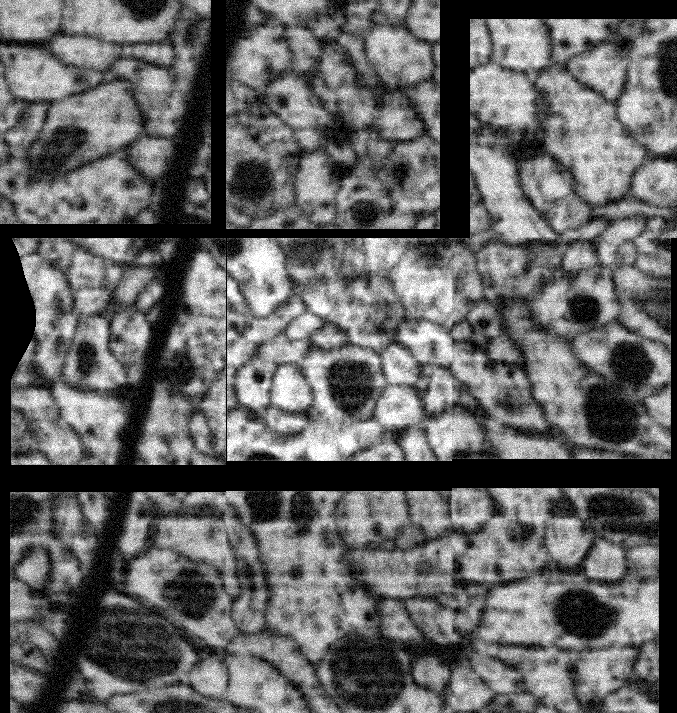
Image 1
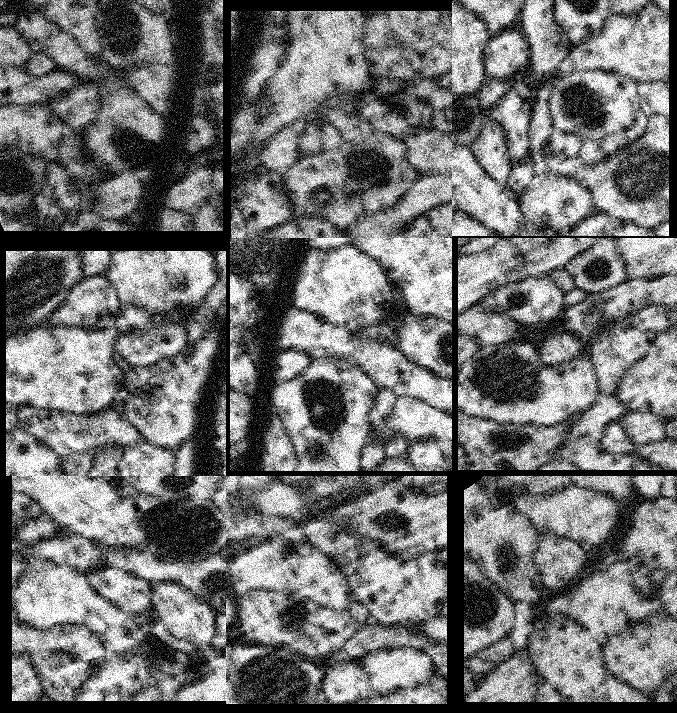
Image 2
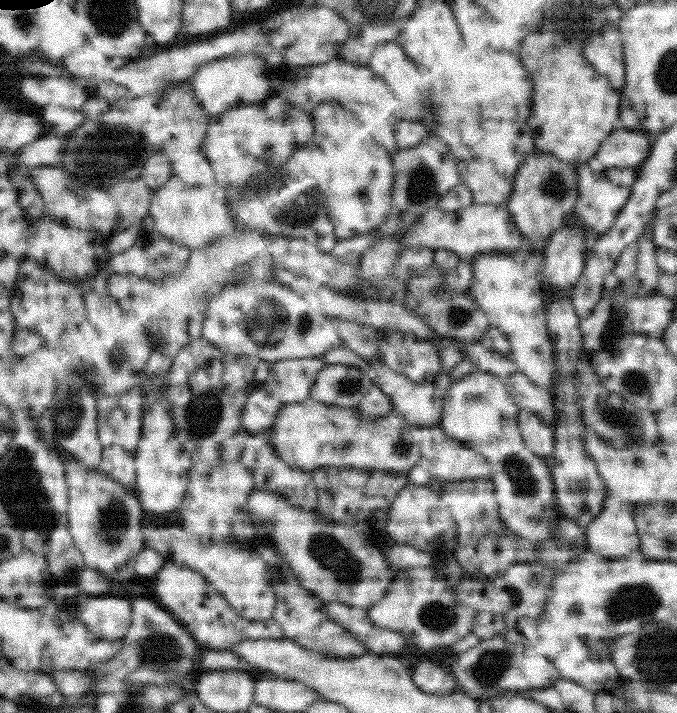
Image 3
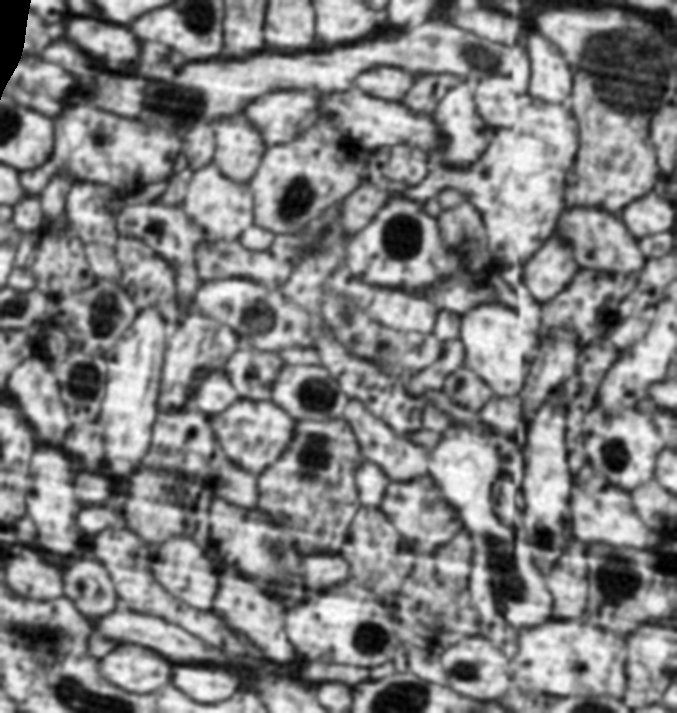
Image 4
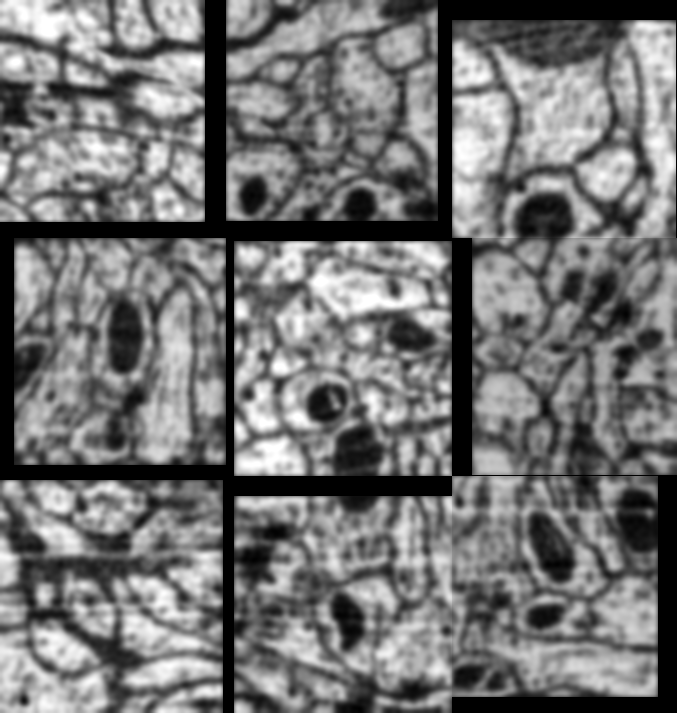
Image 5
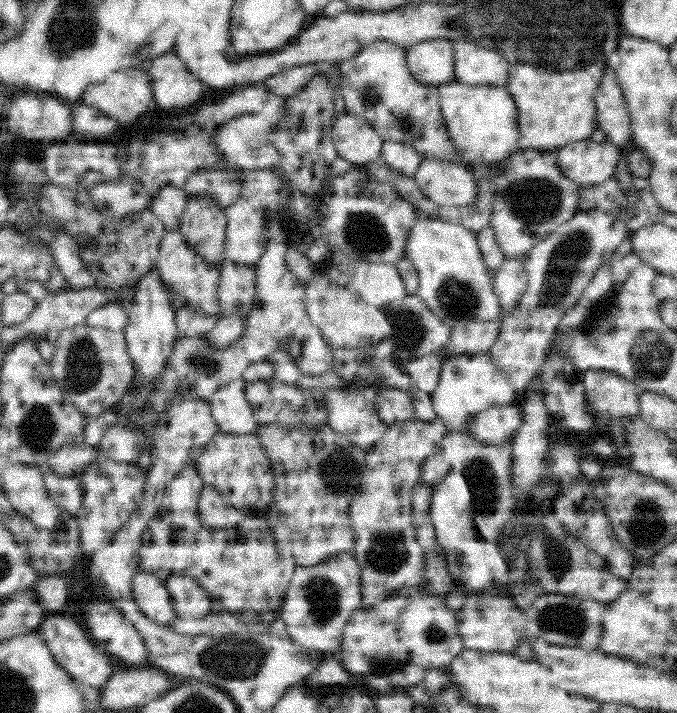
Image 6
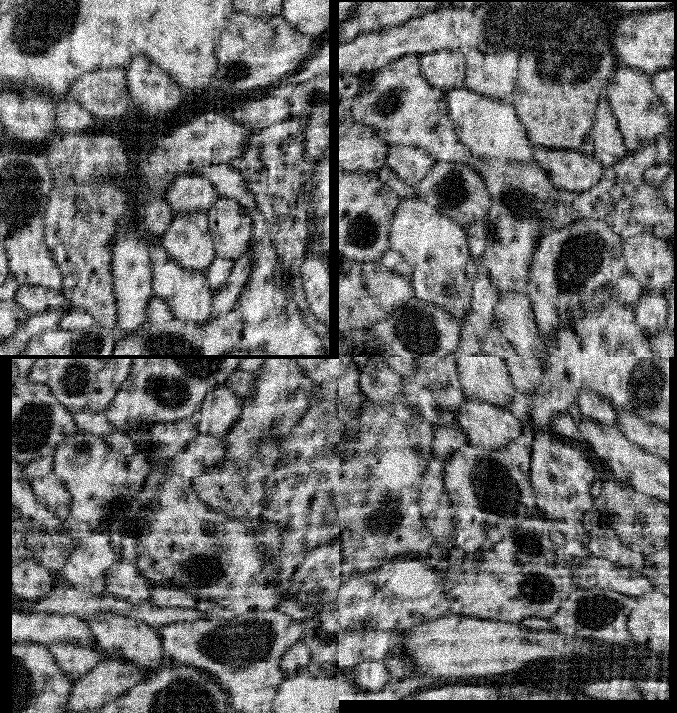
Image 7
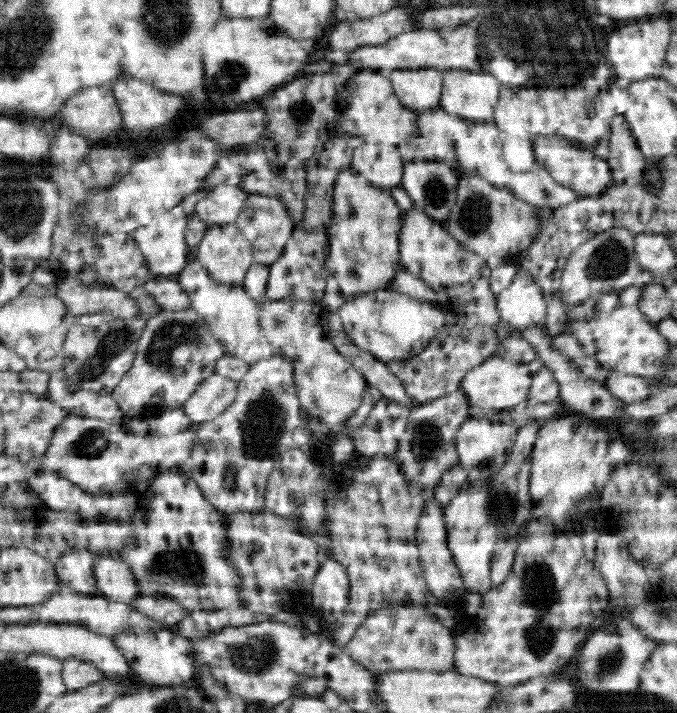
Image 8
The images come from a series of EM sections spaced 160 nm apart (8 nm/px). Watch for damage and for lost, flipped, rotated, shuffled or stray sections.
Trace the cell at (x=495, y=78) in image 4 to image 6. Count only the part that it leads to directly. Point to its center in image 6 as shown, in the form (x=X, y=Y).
(x=433, y=61)

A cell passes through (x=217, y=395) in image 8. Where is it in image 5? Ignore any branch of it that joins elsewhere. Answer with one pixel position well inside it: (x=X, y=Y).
(x=260, y=405)

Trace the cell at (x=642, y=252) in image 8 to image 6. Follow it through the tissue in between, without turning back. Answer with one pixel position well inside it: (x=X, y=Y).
(x=673, y=252)

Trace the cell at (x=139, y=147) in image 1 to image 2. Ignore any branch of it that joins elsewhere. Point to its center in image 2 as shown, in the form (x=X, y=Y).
(x=93, y=302)

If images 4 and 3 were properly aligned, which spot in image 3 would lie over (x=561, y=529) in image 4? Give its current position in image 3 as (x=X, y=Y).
(x=593, y=476)

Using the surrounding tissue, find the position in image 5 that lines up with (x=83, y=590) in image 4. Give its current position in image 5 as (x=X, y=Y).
(x=131, y=638)

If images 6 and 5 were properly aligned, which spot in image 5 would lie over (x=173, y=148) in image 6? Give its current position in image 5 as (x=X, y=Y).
(x=160, y=124)

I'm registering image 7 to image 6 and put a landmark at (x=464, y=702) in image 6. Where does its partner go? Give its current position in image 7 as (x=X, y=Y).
(x=451, y=656)

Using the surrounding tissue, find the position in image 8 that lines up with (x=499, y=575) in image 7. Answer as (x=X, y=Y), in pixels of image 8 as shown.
(x=504, y=616)

